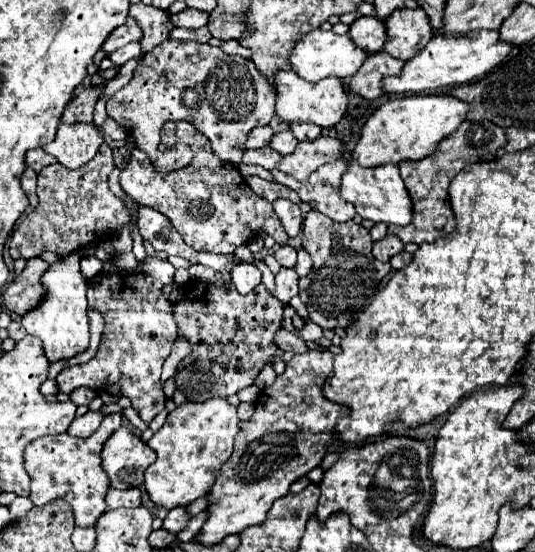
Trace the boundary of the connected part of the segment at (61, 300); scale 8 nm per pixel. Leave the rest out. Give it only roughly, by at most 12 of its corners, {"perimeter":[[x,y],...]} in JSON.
{"perimeter":[[76,253],[50,265],[46,299],[22,317],[50,363],[90,343]]}

